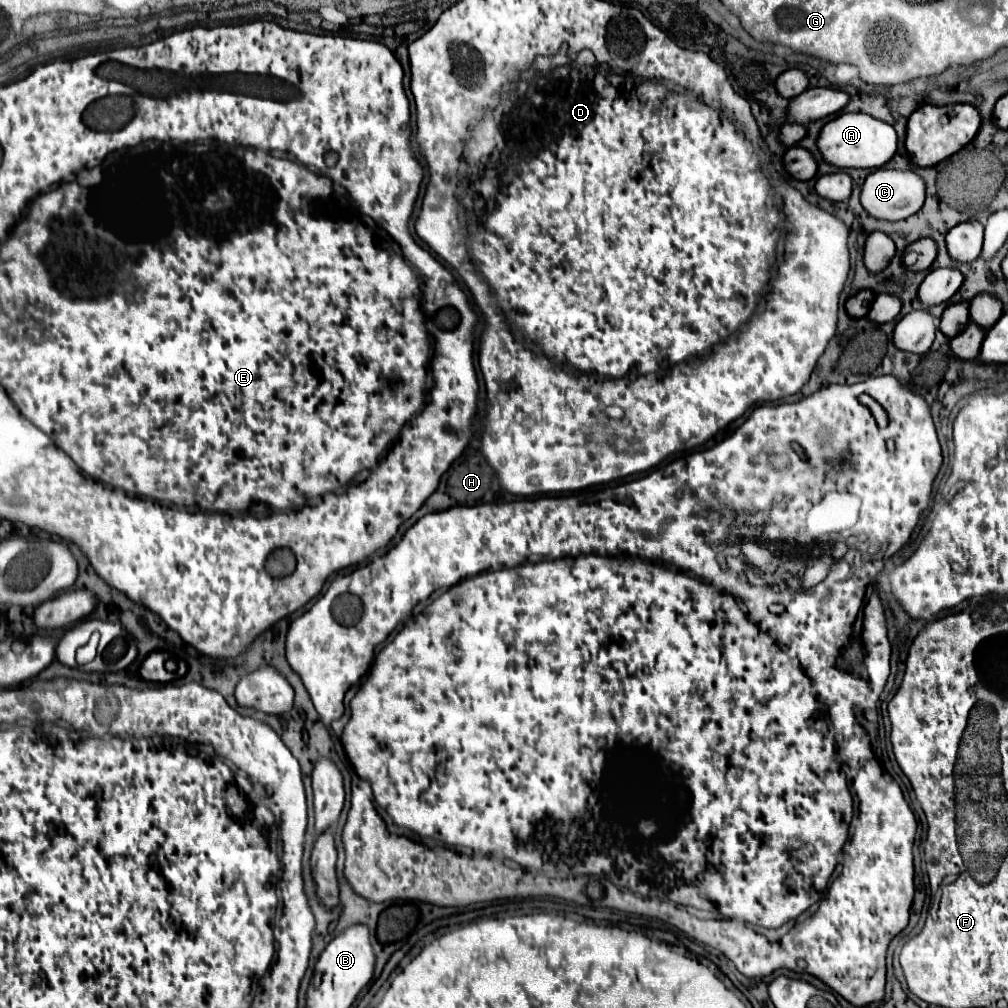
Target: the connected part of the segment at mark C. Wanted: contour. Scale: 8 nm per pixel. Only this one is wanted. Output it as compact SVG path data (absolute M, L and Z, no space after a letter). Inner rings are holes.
M878 169L870 173L862 185L860 203L866 213L882 221L900 221L906 219L924 205L924 181L914 171L896 171L896 169Z

